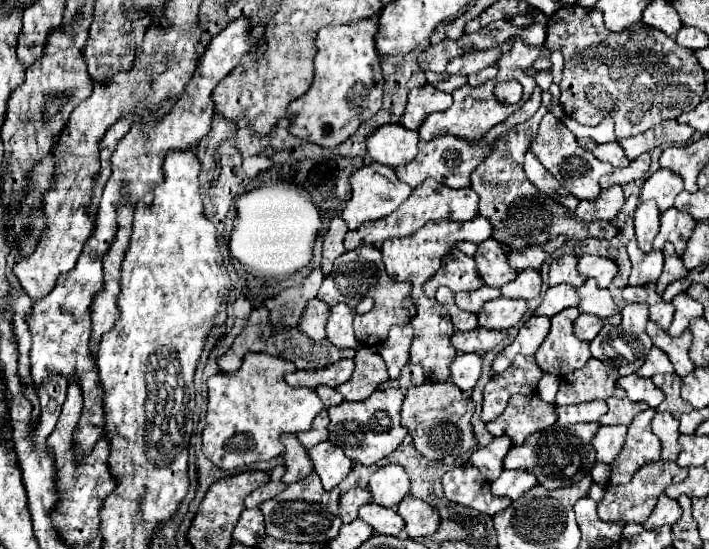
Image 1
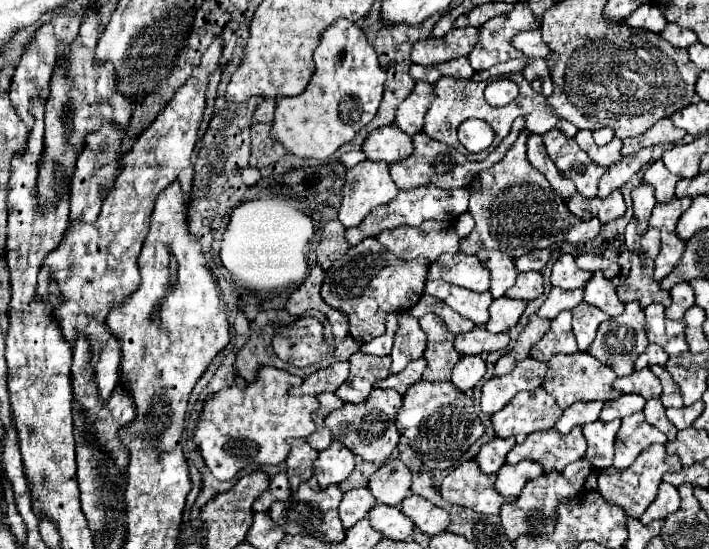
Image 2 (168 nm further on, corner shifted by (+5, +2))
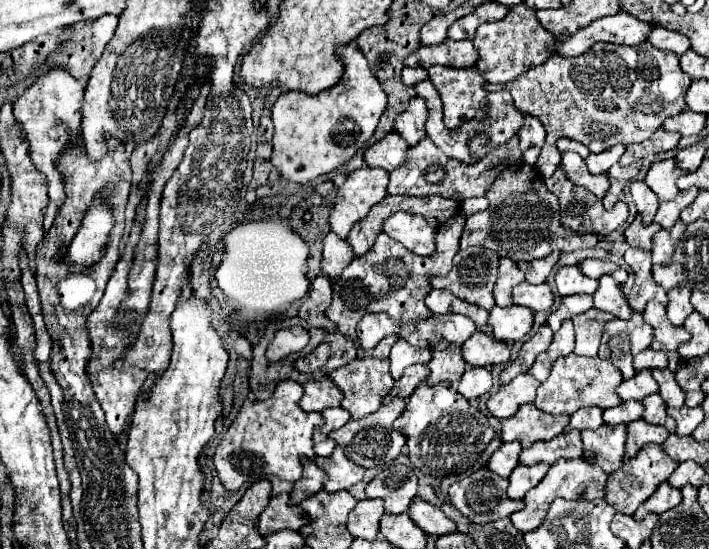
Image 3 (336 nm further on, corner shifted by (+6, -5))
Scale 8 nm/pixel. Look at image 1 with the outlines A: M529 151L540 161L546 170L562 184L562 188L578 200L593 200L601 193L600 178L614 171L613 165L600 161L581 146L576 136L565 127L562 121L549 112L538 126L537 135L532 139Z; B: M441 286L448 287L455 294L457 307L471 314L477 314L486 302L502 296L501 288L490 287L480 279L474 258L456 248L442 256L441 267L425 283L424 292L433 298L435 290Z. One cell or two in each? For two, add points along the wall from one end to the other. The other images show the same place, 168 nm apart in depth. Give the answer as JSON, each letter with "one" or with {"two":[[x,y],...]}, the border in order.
{"A":"one","B":{"two":[[485,284],[474,290],[461,291],[455,294]]}}

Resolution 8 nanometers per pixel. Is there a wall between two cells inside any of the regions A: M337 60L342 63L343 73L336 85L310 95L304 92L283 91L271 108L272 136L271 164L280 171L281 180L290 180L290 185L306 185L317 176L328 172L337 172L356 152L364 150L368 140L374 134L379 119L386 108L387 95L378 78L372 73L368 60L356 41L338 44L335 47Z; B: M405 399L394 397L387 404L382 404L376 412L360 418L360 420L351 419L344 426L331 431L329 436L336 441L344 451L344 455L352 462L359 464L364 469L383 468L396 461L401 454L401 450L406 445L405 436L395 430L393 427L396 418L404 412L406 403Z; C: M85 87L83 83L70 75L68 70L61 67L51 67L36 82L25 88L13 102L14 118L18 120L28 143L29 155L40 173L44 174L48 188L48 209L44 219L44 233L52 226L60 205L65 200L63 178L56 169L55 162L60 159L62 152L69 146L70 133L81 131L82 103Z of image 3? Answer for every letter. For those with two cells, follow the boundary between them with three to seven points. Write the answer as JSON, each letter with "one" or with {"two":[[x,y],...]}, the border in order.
{"A":"one","B":"one","C":"one"}

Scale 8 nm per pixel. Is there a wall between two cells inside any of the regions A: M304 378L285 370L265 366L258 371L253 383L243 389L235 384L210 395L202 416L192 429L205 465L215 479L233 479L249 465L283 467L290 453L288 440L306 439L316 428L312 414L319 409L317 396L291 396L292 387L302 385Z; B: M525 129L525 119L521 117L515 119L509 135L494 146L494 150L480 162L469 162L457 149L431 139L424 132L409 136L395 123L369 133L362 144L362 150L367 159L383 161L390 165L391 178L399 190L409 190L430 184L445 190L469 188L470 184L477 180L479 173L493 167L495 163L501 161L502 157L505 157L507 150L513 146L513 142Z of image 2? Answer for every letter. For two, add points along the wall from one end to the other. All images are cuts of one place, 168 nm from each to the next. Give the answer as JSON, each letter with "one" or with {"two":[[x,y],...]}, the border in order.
{"A":"one","B":{"two":[[412,136],[413,150],[402,160],[390,166]]}}

